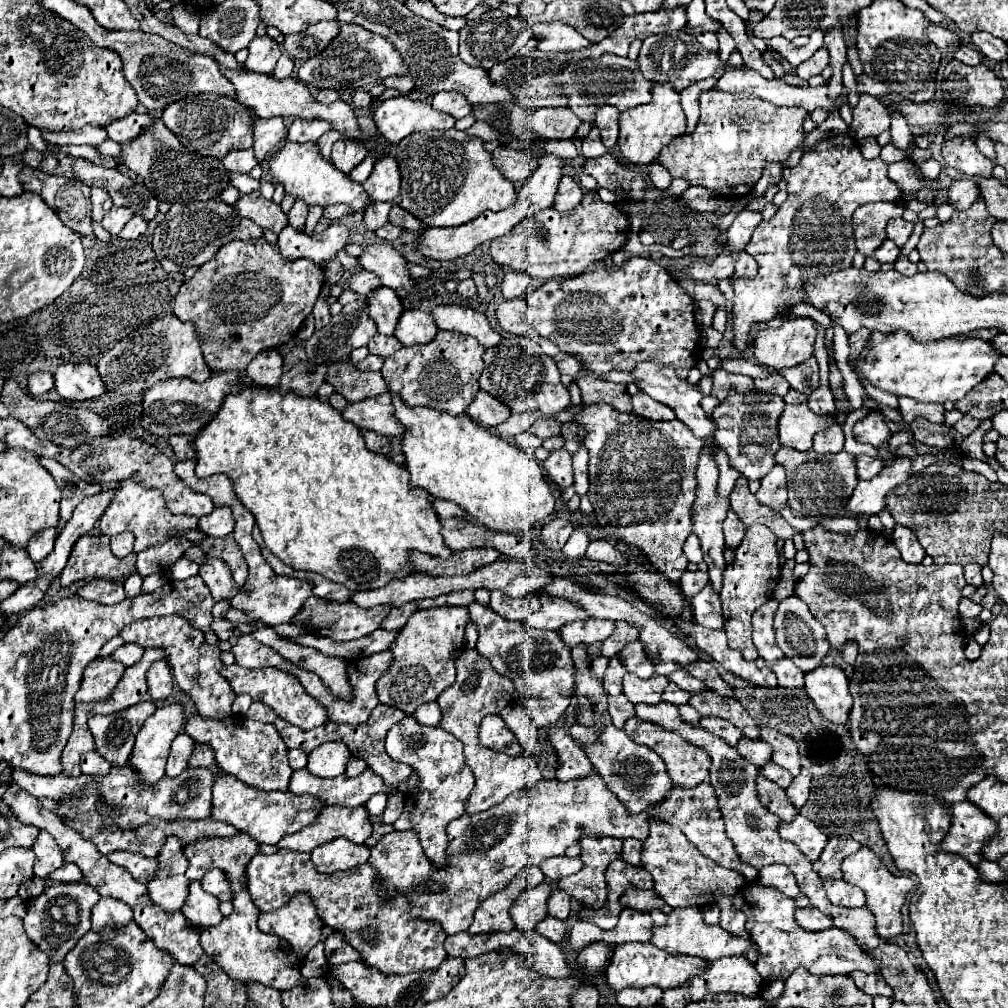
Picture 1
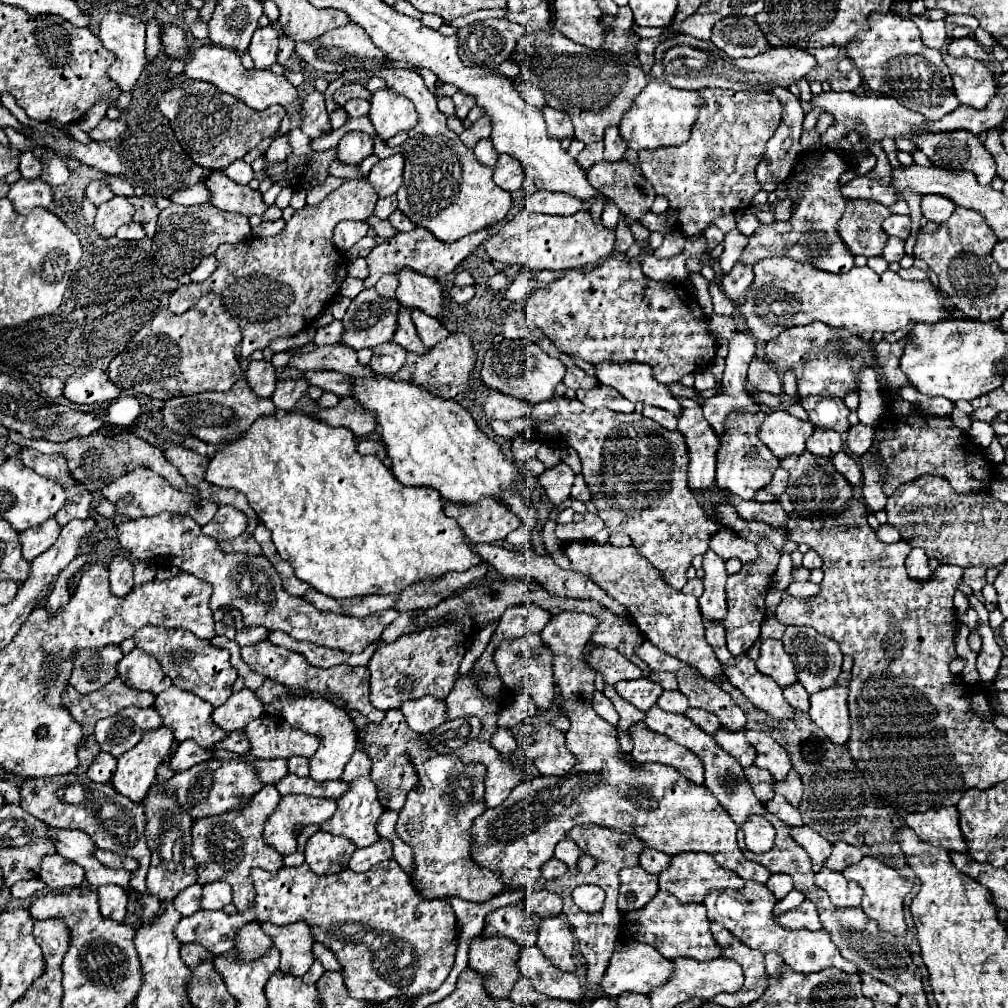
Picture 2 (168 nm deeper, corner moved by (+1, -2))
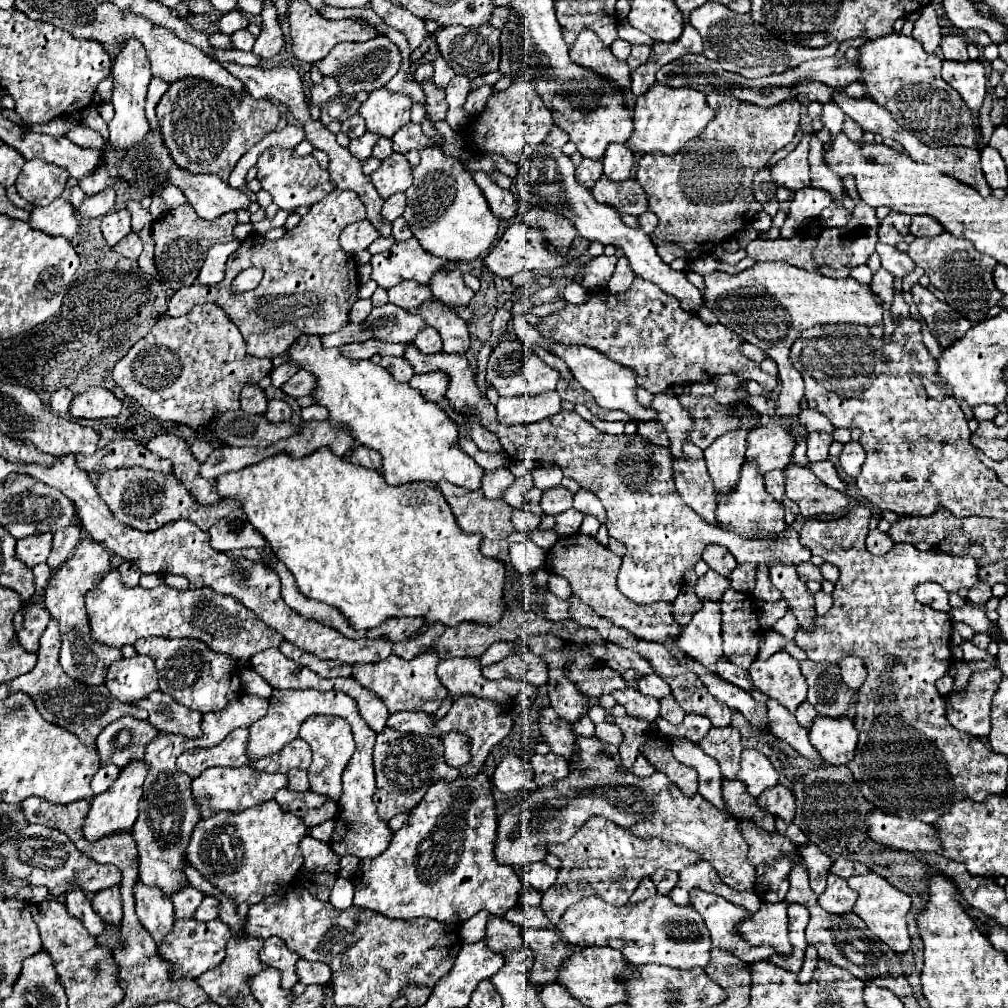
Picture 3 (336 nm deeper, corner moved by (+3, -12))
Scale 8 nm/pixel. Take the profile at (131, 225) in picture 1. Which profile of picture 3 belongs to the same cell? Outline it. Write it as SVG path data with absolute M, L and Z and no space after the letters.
M130 232L122 242L118 242L116 246L112 246L112 250L118 252L118 254L122 254L122 256L126 256L126 258L136 260L140 256L140 252L142 252L142 242L140 242L140 238L138 238L136 232Z

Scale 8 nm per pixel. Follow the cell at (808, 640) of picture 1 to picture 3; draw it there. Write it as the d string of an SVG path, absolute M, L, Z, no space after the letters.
M802 660L800 670L808 682L808 702L822 716L844 716L854 694L844 684L838 664Z

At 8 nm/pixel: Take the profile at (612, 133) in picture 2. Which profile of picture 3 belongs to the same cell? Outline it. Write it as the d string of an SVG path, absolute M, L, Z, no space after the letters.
M610 144L606 148L602 162L604 162L604 174L610 180L620 182L630 176L632 164L634 164L634 154L628 148L624 148L624 144Z

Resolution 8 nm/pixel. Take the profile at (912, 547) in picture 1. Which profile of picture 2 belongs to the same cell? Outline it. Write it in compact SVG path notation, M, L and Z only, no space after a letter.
M914 548L910 552L910 556L906 558L906 568L908 568L910 578L914 578L918 582L922 582L922 580L928 582L928 578L932 578L932 574L934 574L934 570L928 564L924 550L920 550L920 548Z

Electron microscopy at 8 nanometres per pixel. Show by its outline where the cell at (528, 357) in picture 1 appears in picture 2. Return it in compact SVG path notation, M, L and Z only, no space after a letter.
M502 340L484 354L480 378L482 382L502 394L526 400L530 406L554 398L554 386L562 382L566 366L558 358L550 358L538 344L526 340Z

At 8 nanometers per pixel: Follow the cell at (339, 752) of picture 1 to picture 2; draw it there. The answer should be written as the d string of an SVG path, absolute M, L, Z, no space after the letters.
M266 678L264 686L256 690L256 696L260 696L264 706L278 708L280 714L286 718L286 722L292 724L294 728L300 728L320 738L318 750L309 759L309 776L312 776L314 780L338 780L346 762L356 750L358 738L356 738L356 726L352 724L352 718L346 714L344 708L338 708L336 704L324 698L294 698L294 696L288 696L284 688L286 686Z

